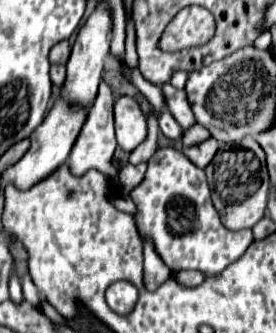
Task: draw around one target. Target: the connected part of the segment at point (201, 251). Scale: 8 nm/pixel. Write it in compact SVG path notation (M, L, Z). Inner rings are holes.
M158 147L148 159L142 183L130 193L136 205L136 227L142 239L150 239L170 271L194 269L206 277L222 273L238 261L252 243L252 231L228 231L212 205L206 173L174 147Z

